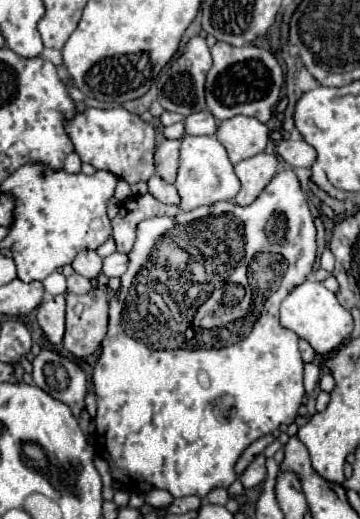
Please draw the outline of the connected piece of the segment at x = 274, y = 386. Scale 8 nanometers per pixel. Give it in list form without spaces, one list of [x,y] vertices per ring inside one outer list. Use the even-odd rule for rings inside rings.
[[[288,168],[288,170],[278,172],[250,206],[238,206],[232,202],[216,202],[212,206],[204,206],[200,210],[200,218],[188,224],[176,224],[176,226],[170,226],[170,230],[138,230],[136,244],[128,256],[130,256],[130,266],[126,274],[122,276],[122,286],[116,292],[116,302],[110,304],[108,332],[102,342],[102,352],[94,366],[94,378],[92,378],[96,404],[98,404],[98,416],[96,416],[98,448],[96,452],[100,458],[104,458],[110,464],[112,478],[120,482],[122,486],[130,486],[136,492],[148,492],[152,484],[154,488],[168,490],[174,498],[192,496],[192,494],[206,498],[206,494],[214,488],[228,488],[236,480],[234,464],[240,458],[240,454],[254,440],[266,434],[272,434],[278,426],[292,424],[304,400],[304,394],[306,394],[304,384],[302,384],[304,362],[298,350],[300,338],[292,330],[286,330],[284,326],[280,326],[278,306],[290,294],[294,286],[306,280],[306,276],[312,272],[312,266],[316,262],[316,228],[314,228],[312,214],[308,210],[308,200],[300,188],[300,182],[294,170]],[[206,258],[214,258],[218,266],[210,268],[208,262],[212,260],[206,260]],[[176,328],[180,328],[180,334],[182,334],[182,342],[178,342],[178,346],[174,346],[174,334],[178,334]]]

